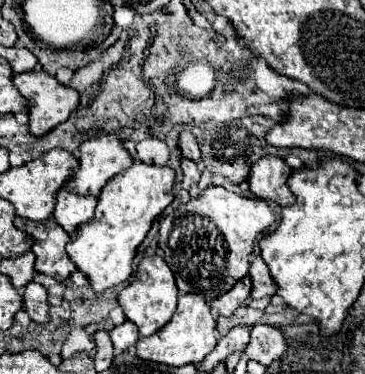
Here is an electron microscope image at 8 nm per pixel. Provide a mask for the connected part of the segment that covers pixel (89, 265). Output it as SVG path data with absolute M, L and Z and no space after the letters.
M134 162L128 170L124 170L122 174L116 174L100 192L98 196L98 206L96 206L96 216L94 222L86 222L86 226L80 226L74 234L70 234L70 242L66 246L72 262L76 264L78 270L82 270L92 288L96 292L102 292L110 286L118 286L124 280L128 280L128 276L132 274L132 260L136 256L138 244L142 244L142 240L146 238L154 218L174 200L172 194L172 186L174 186L174 178L176 172L168 166L154 166L154 164L144 164L144 162Z

